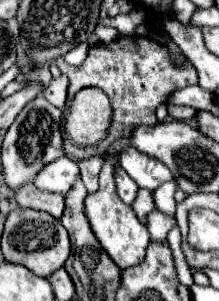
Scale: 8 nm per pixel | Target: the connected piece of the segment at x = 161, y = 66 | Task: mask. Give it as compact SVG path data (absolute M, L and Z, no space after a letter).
M126 35L118 37L112 43L96 43L88 49L88 57L80 67L66 65L62 59L56 59L58 67L62 73L70 79L68 87L68 101L84 89L84 87L98 87L102 89L110 103L112 103L112 127L108 129L108 135L90 147L74 143L68 135L64 137L64 151L70 159L86 159L88 155L106 155L106 149L112 141L124 137L126 129L132 131L136 125L156 125L156 109L162 103L168 103L168 97L186 87L186 85L196 85L196 69L186 61L182 65L176 65L172 61L170 49L162 43L156 43L148 37L138 37L138 35Z

